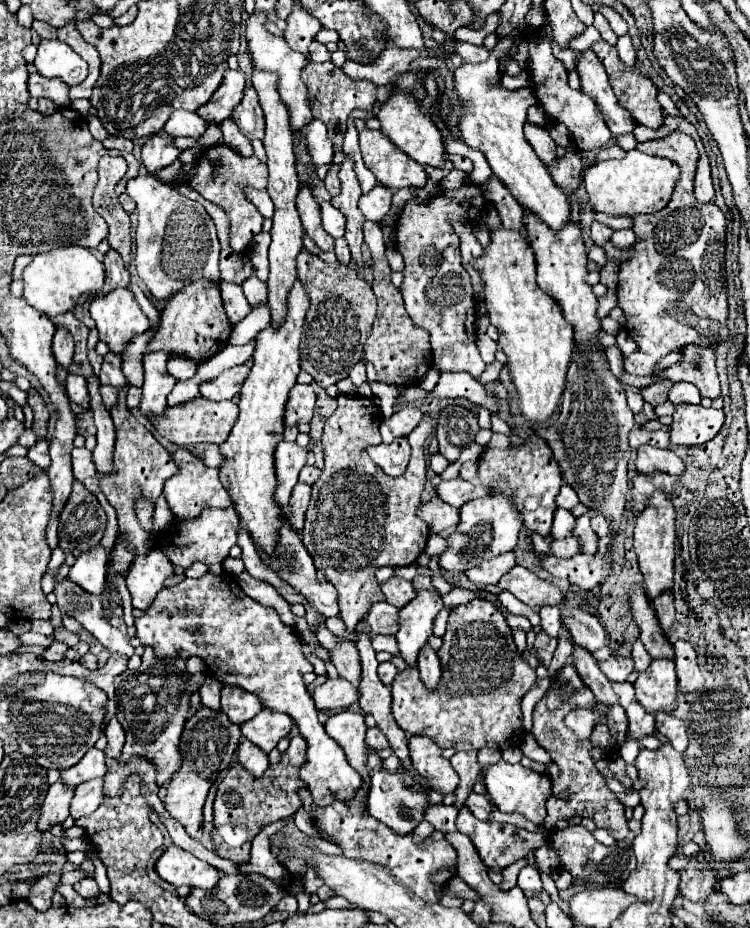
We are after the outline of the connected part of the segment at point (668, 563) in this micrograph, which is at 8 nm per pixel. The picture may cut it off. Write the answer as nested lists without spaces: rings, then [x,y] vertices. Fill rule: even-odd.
[[[657,490],[651,496],[649,506],[637,516],[635,524],[635,552],[639,560],[641,574],[645,578],[645,588],[649,600],[673,588],[673,560],[675,560],[675,510],[665,492]]]

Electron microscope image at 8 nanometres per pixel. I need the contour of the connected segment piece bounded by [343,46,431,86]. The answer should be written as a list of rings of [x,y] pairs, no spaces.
[[[387,46],[379,54],[375,64],[359,64],[359,62],[347,60],[343,66],[343,72],[347,72],[347,76],[353,76],[353,78],[371,80],[377,86],[385,86],[385,84],[391,84],[397,74],[405,72],[409,68],[411,60],[415,60],[417,56],[429,56],[429,54],[431,52],[427,52],[427,50],[415,52],[415,50],[401,50],[401,48]]]

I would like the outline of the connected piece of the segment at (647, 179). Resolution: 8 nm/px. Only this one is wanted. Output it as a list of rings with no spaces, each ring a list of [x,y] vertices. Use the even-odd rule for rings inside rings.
[[[639,150],[627,152],[627,156],[621,160],[595,162],[583,174],[583,182],[593,210],[613,216],[659,212],[671,200],[677,180],[679,180],[679,166],[675,162],[667,158],[643,154]]]

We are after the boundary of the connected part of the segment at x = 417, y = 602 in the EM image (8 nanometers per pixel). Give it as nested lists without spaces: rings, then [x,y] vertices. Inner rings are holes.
[[[417,590],[417,596],[399,610],[399,632],[395,638],[407,668],[415,668],[419,648],[433,634],[433,618],[441,608],[441,596],[435,590]]]

